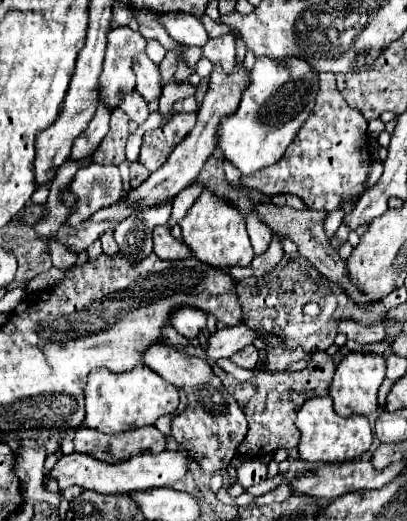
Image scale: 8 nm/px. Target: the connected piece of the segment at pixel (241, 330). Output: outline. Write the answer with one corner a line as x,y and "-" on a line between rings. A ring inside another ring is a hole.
240,322
238,326
226,326
222,330
216,330
208,340
208,350
206,352
212,360
230,358
234,352
252,344
256,338
264,338
264,336

